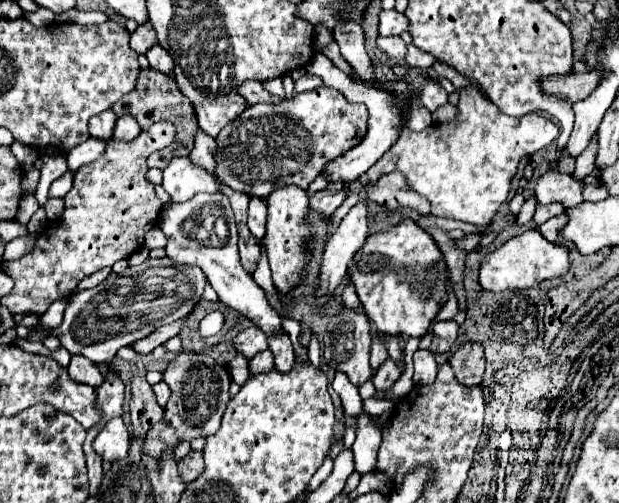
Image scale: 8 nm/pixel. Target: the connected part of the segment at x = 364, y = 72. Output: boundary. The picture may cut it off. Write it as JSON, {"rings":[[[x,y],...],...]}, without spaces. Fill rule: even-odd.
{"rings":[[[339,21],[339,27],[335,27],[335,41],[341,47],[341,55],[345,61],[349,61],[355,69],[353,77],[363,79],[363,81],[373,81],[375,71],[373,71],[373,61],[365,51],[363,45],[363,29],[359,23],[351,21]]]}

